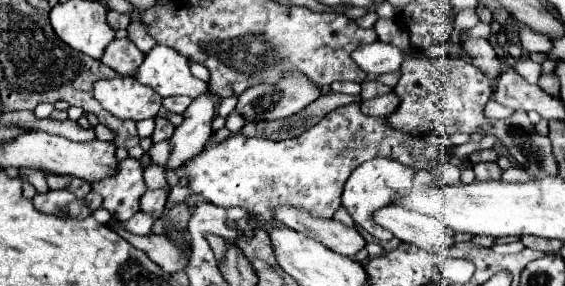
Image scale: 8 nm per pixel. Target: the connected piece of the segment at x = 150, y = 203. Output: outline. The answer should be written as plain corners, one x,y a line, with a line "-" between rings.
148,190
142,196
142,212
150,214
154,218
162,216
164,204
166,204
166,190

